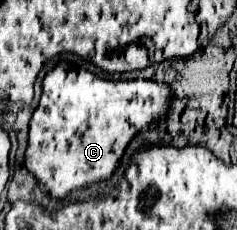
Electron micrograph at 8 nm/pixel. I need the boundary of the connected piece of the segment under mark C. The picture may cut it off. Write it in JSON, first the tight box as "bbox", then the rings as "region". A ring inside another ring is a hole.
{"bbox":[25,60,171,200],"region":[[[59,60],[57,66],[53,70],[49,70],[43,78],[43,92],[41,92],[41,98],[39,98],[39,104],[37,108],[33,110],[31,114],[31,120],[29,120],[29,146],[27,146],[27,152],[25,152],[25,166],[29,168],[29,172],[37,178],[37,182],[57,200],[63,200],[67,198],[73,190],[79,190],[79,188],[85,188],[85,186],[91,186],[91,184],[99,184],[99,182],[107,182],[111,176],[113,176],[113,170],[117,168],[117,162],[121,160],[127,144],[131,142],[131,138],[139,132],[139,128],[147,128],[153,120],[159,120],[165,116],[165,110],[167,106],[171,104],[171,90],[167,84],[159,84],[159,82],[153,82],[153,80],[145,80],[145,78],[135,78],[135,80],[125,80],[123,76],[115,78],[115,80],[107,80],[107,78],[101,78],[85,68],[75,68],[71,62],[67,60]]]}

